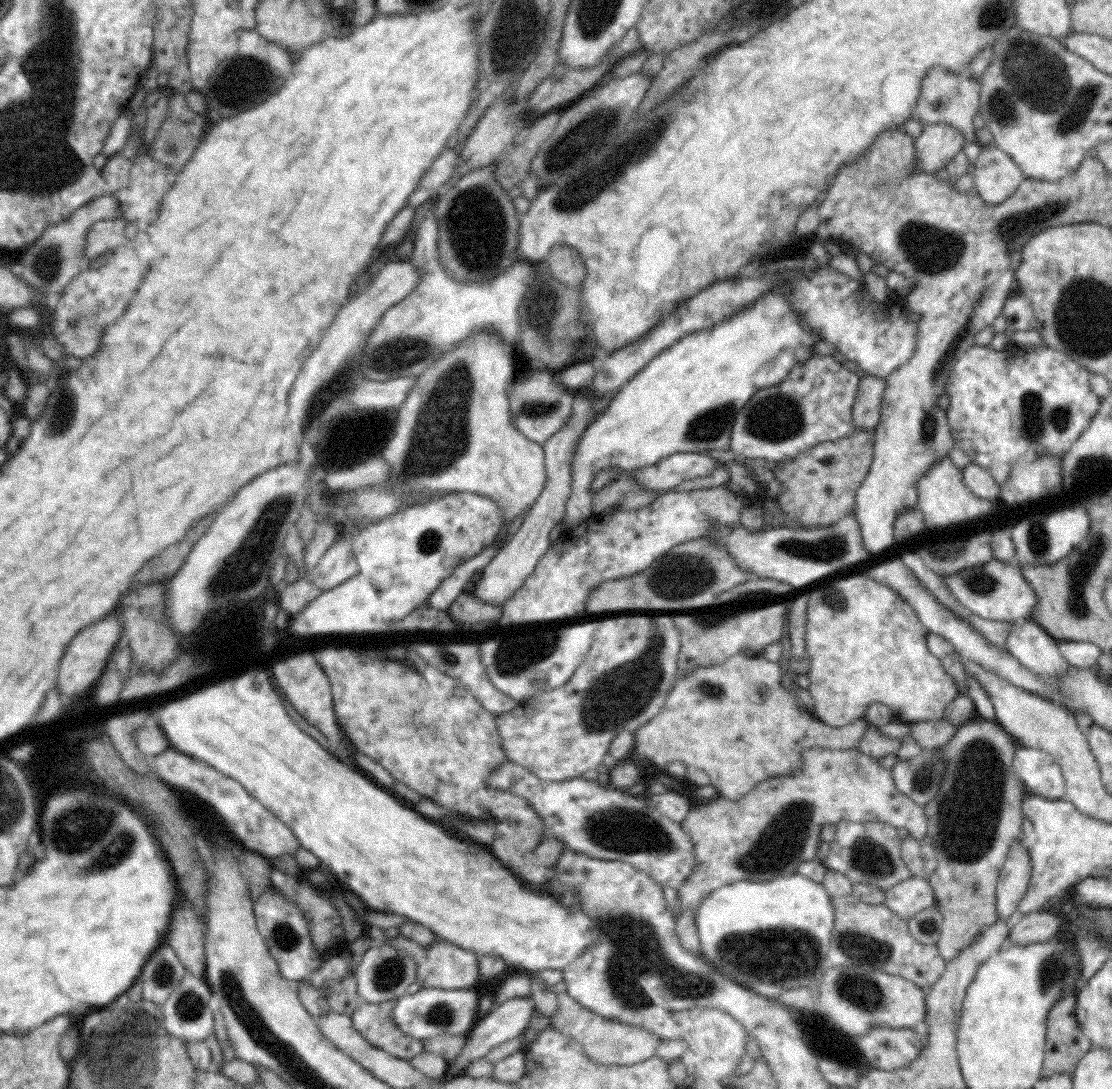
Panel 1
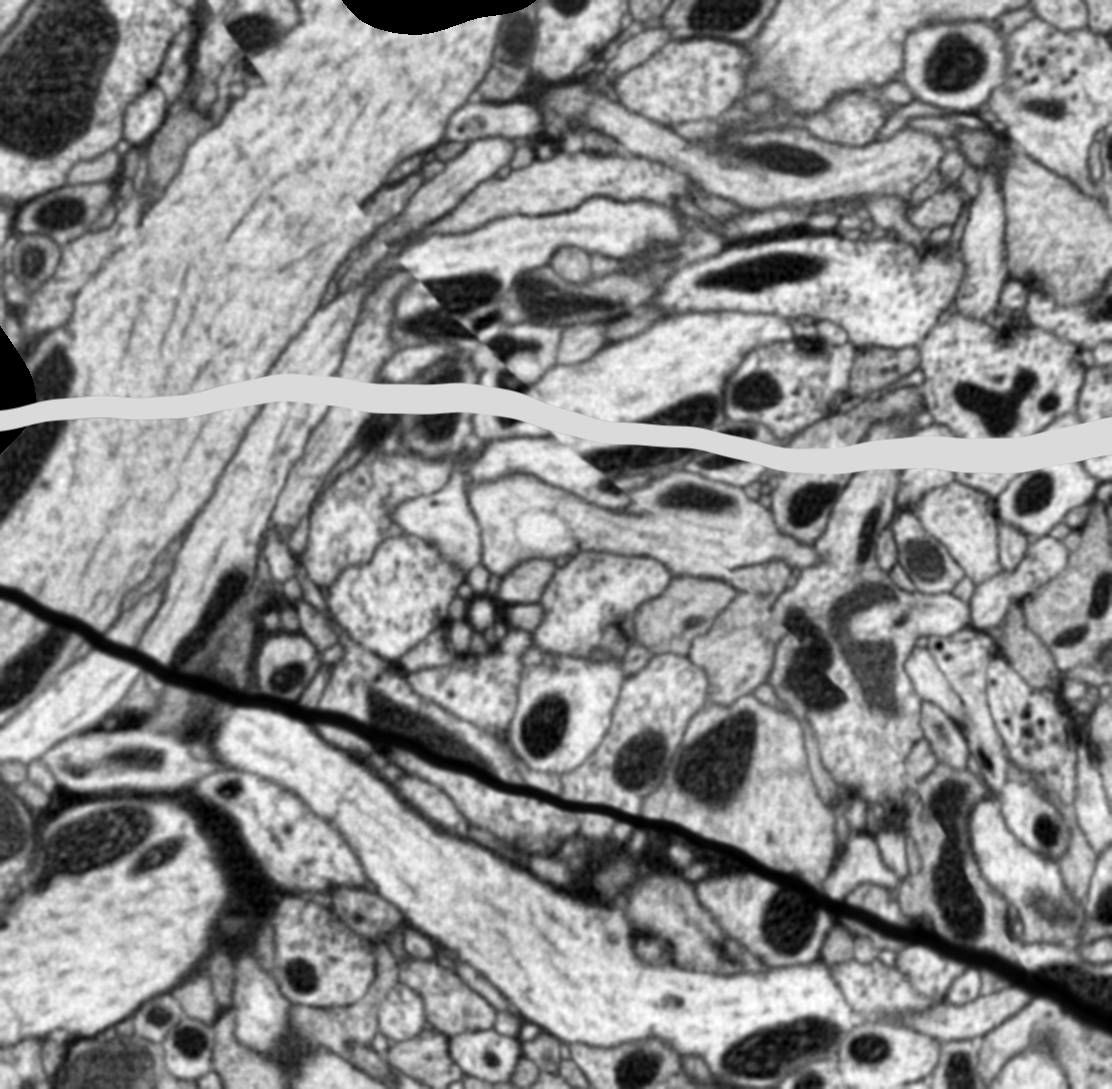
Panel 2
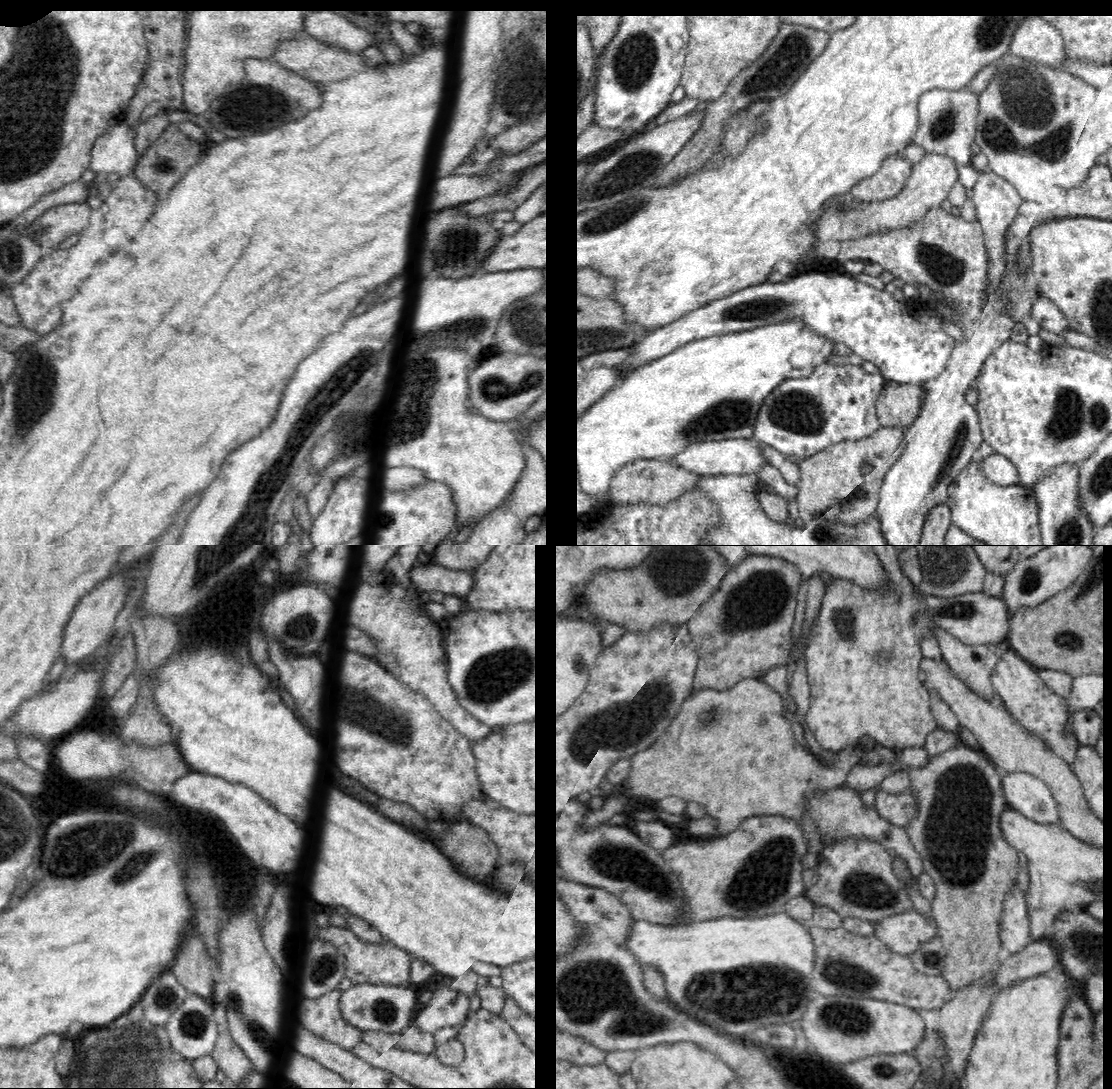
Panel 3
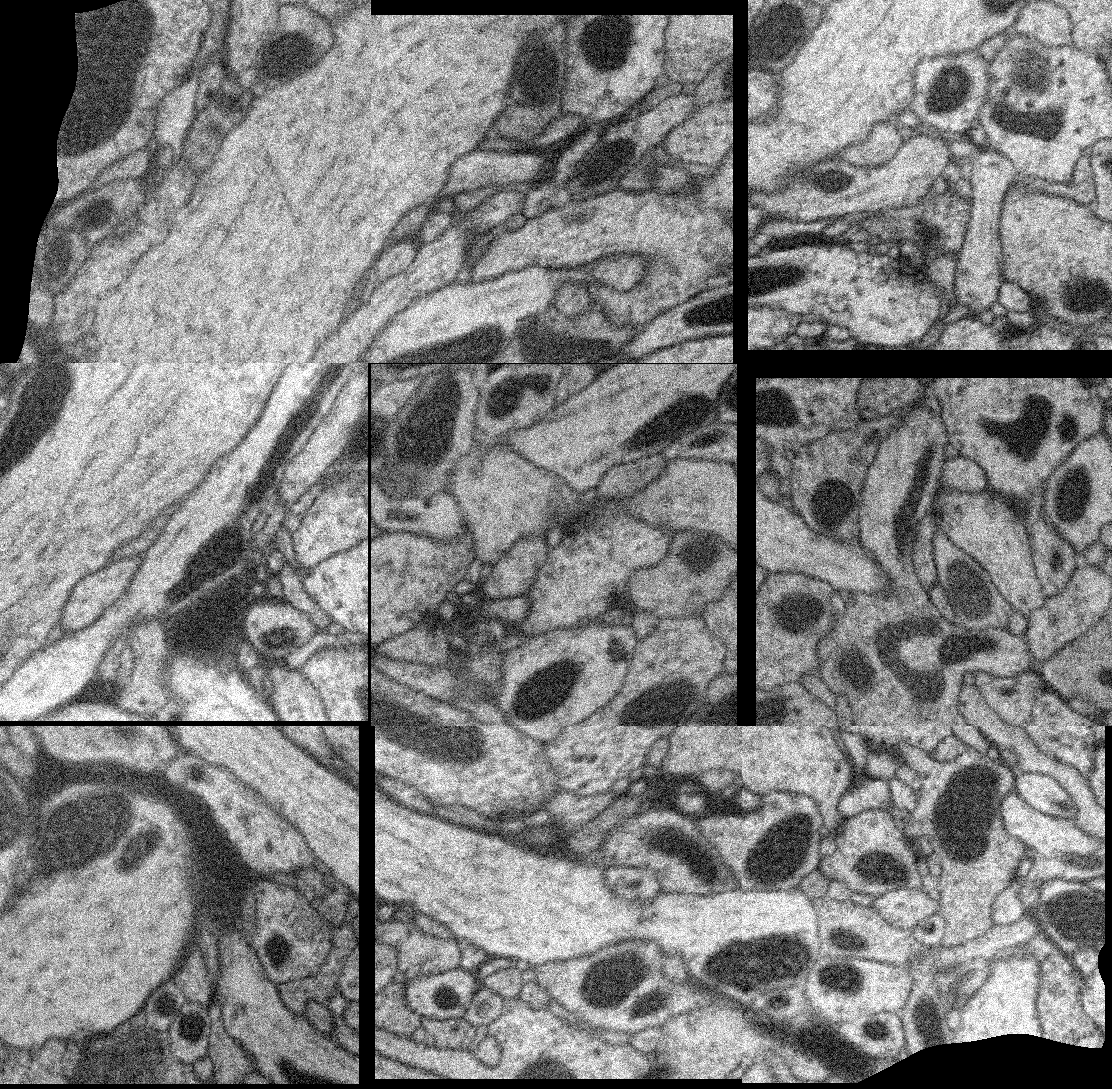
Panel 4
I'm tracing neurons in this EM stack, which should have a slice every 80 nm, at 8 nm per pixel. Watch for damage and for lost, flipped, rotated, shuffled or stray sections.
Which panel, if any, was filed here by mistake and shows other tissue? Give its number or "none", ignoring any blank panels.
none

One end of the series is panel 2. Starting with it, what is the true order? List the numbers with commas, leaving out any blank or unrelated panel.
2, 4, 3, 1

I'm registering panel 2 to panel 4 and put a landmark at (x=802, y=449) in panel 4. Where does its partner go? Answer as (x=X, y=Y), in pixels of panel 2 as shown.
(x=793, y=435)

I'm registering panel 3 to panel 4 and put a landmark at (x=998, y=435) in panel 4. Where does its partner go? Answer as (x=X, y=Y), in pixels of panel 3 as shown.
(x=1027, y=431)

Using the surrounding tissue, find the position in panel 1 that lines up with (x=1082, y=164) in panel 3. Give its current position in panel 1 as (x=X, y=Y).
(x=1074, y=163)

